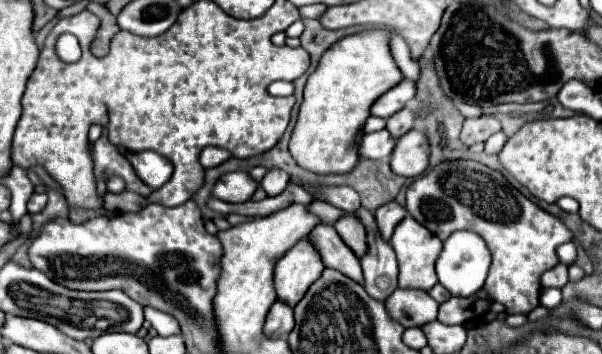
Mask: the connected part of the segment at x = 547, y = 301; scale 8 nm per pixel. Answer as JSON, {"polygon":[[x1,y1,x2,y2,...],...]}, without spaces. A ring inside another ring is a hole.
{"polygon":[[543,288,539,300,541,300,543,308,555,310,561,304,561,290,559,288]]}

